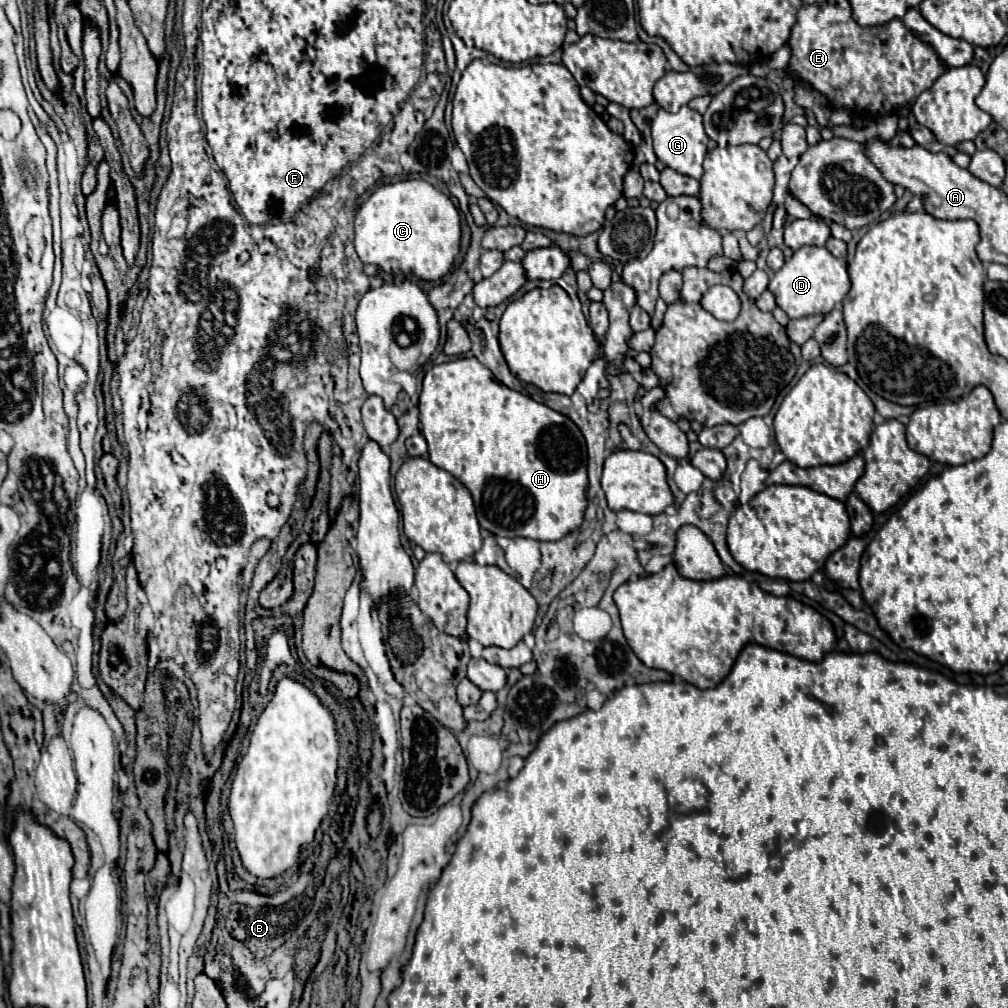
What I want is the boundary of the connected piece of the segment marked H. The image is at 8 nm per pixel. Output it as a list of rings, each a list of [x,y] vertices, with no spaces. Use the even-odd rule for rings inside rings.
[[[459,358],[459,360],[451,360],[451,362],[445,362],[445,364],[439,364],[439,366],[433,366],[431,370],[427,370],[427,374],[423,378],[423,390],[419,394],[419,420],[421,420],[421,434],[425,436],[425,440],[429,444],[429,460],[437,468],[453,474],[471,492],[475,508],[477,508],[477,520],[479,520],[481,528],[485,528],[487,532],[491,532],[495,536],[503,536],[503,538],[523,536],[523,538],[533,538],[533,540],[541,542],[541,540],[561,540],[563,536],[573,532],[573,528],[581,526],[585,504],[587,504],[587,494],[585,494],[587,492],[587,446],[585,446],[585,438],[583,438],[581,430],[573,424],[571,418],[497,382],[493,378],[491,370],[485,368],[477,358]]]

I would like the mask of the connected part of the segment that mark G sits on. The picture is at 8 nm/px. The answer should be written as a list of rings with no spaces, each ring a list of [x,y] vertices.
[[[683,106],[675,114],[659,110],[657,118],[653,120],[651,130],[653,130],[653,146],[655,146],[657,158],[665,166],[669,166],[669,168],[673,168],[673,170],[677,170],[677,172],[681,172],[685,176],[691,176],[691,178],[699,180],[701,174],[703,174],[703,158],[705,158],[707,142],[709,142],[705,130],[703,130],[701,114],[691,110],[689,106]]]

